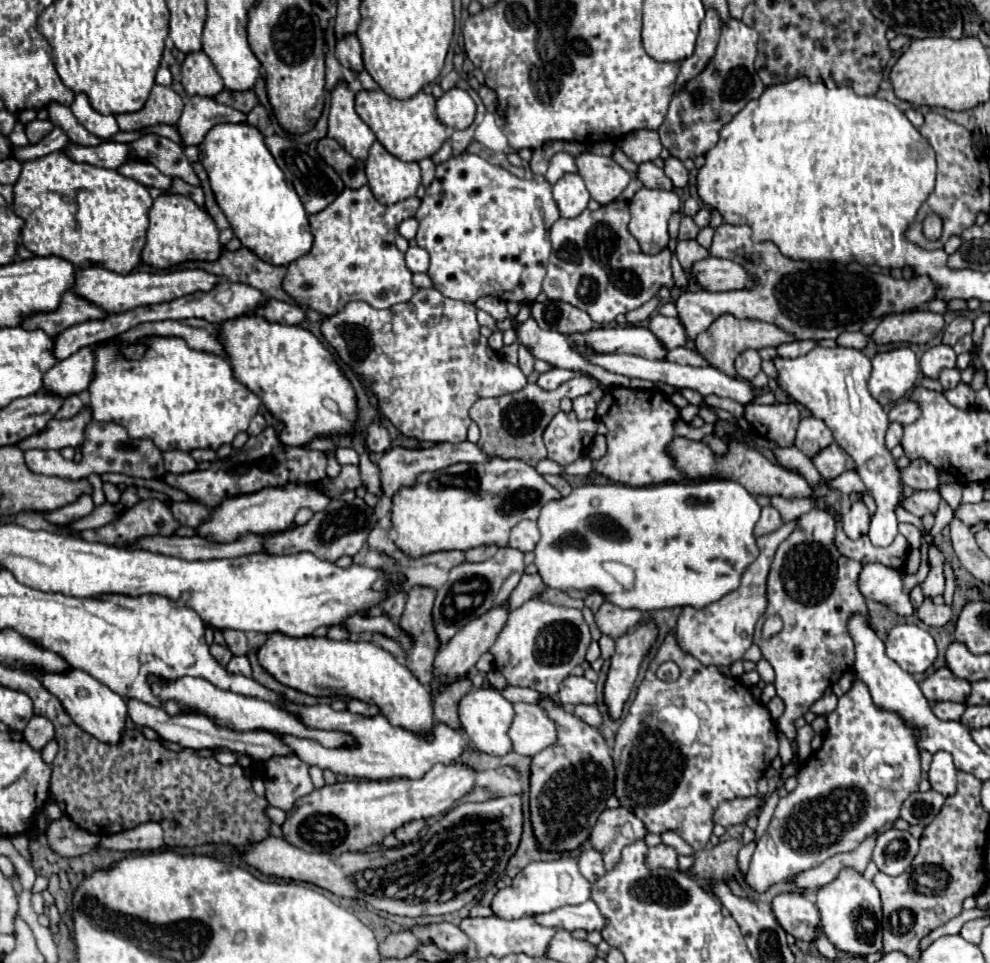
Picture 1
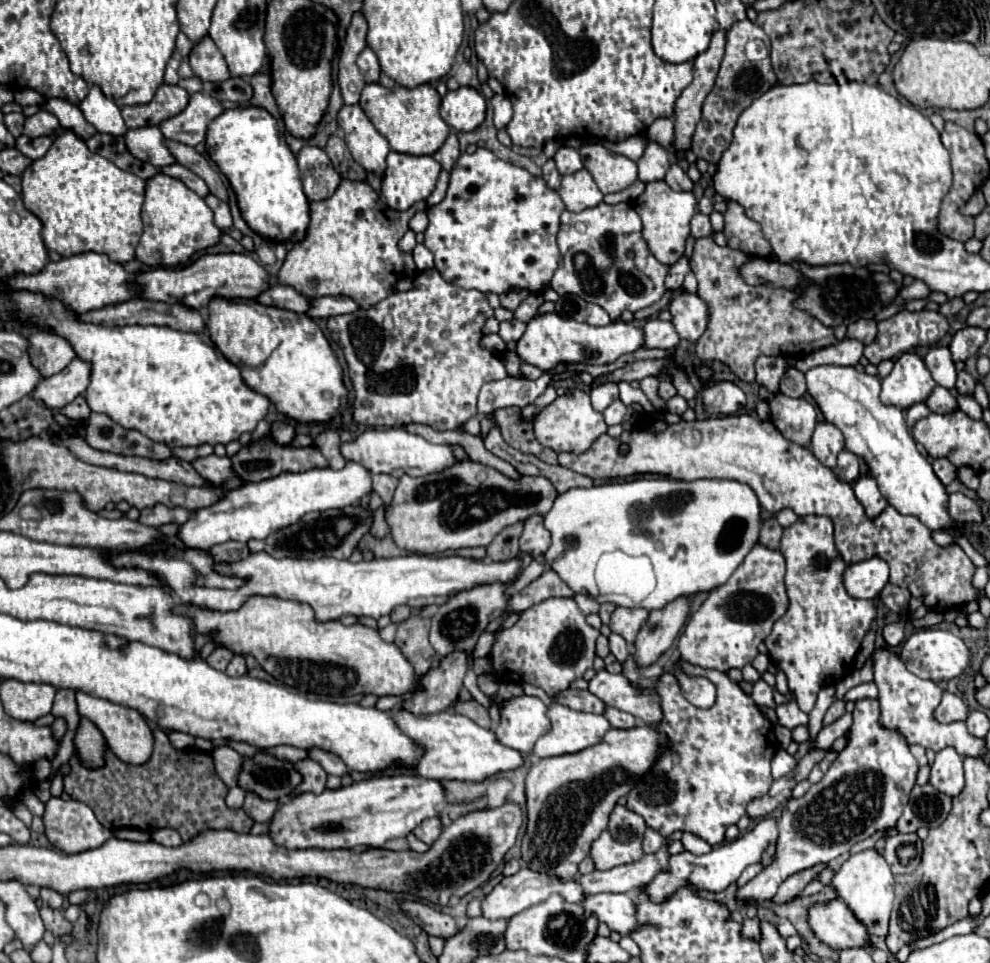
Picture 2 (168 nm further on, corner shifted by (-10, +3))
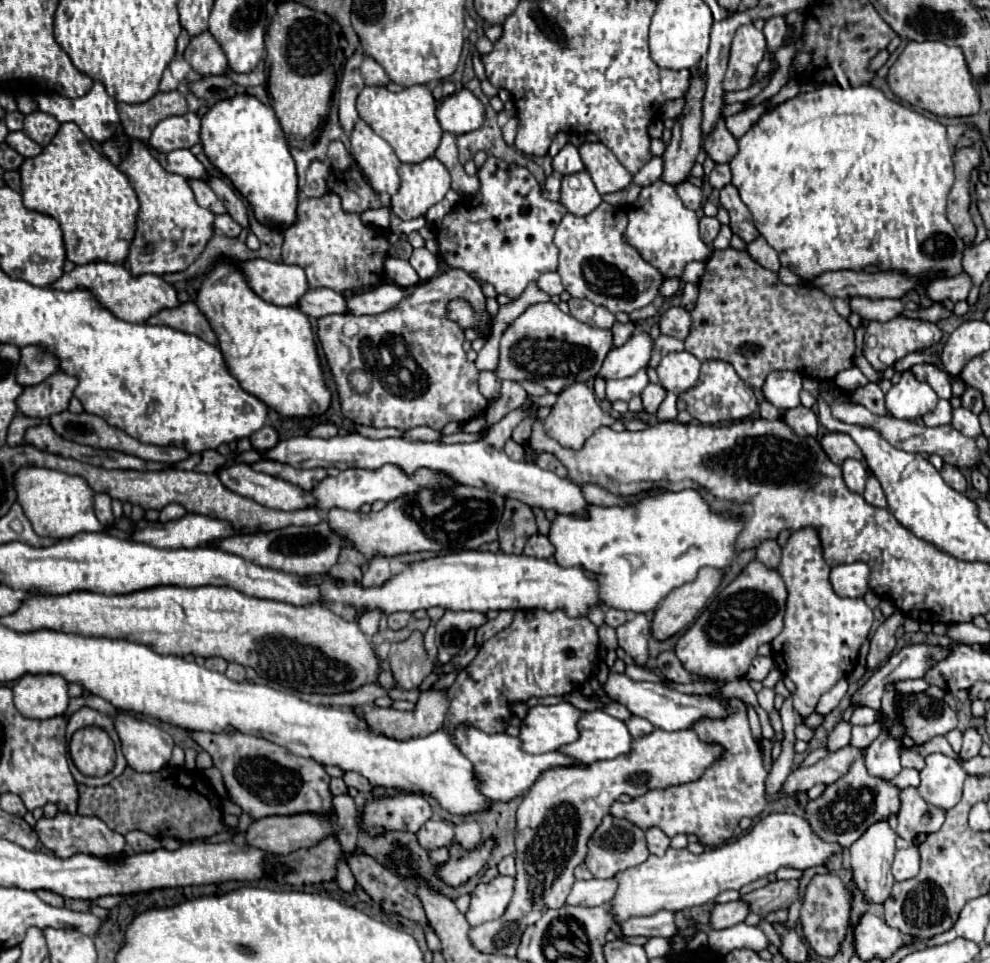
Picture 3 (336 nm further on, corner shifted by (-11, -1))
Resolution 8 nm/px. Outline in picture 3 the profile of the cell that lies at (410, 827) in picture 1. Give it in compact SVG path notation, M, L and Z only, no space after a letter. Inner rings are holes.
M429 820L417 832L417 838L419 838L419 844L425 850L449 846L453 842L453 828L447 822L443 822L443 820Z

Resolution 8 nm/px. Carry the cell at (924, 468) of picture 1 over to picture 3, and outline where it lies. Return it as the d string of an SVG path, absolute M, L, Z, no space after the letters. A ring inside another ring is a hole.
M943 464L943 468L941 468L939 472L941 472L941 478L943 478L953 490L957 490L957 492L965 492L965 488L967 488L967 480L965 480L965 476L963 476L955 466Z

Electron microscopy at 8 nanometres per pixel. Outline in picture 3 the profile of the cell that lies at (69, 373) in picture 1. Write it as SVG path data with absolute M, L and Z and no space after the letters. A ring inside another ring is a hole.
M55 372L41 384L27 386L17 398L17 406L29 418L39 418L39 420L49 418L57 412L67 410L77 382L79 380L75 376L69 376L65 372Z

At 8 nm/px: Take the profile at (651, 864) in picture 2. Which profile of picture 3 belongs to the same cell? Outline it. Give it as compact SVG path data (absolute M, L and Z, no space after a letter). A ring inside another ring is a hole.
M607 878L607 880L577 880L573 884L573 890L567 898L569 904L573 906L603 906L613 900L617 892L617 880Z

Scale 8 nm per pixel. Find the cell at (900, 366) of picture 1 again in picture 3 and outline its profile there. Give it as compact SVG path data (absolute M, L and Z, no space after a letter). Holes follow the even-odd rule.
M905 370L901 374L901 380L893 384L891 390L885 394L887 412L903 420L921 418L925 412L935 408L937 400L939 398L935 396L933 388L927 382L917 380L911 370Z

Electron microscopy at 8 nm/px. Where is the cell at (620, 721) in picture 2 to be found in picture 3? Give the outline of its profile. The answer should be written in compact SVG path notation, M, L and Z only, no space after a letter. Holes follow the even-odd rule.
M631 716L631 720L625 720L625 724L627 724L627 730L631 732L633 738L645 736L653 730L653 726L645 718L639 718L639 716Z

